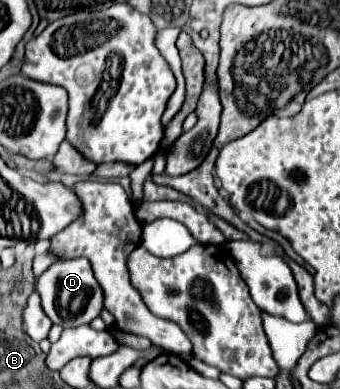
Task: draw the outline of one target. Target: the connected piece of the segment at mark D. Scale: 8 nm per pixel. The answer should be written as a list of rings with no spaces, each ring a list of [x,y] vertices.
[[[72,258],[54,262],[36,282],[36,290],[42,298],[42,308],[54,324],[62,328],[72,328],[80,324],[90,324],[102,310],[102,288],[98,286],[90,260],[88,258]]]

